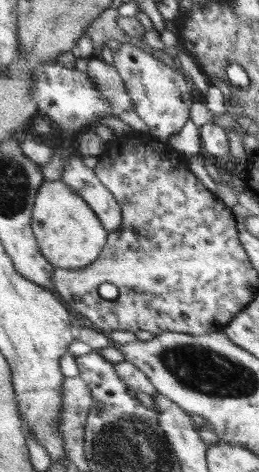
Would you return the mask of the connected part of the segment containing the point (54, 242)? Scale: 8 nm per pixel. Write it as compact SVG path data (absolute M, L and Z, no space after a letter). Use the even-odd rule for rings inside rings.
M61 179L45 181L36 194L32 210L32 230L40 245L40 253L55 268L80 269L88 266L103 252L108 238L100 217L89 207L85 199Z

